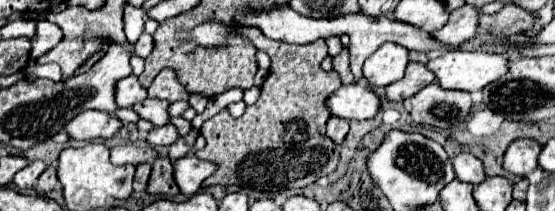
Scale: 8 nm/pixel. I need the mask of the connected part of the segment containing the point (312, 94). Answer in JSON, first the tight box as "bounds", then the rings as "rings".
{"bounds":[196,28,342,192],"rings":[[[244,28],[244,34],[254,42],[258,50],[266,50],[272,58],[272,66],[262,84],[262,94],[256,104],[248,106],[240,118],[228,116],[228,110],[218,112],[212,116],[200,132],[206,136],[206,146],[196,152],[198,158],[210,160],[218,166],[214,176],[210,176],[204,186],[210,184],[238,184],[242,188],[264,190],[264,192],[278,192],[284,188],[304,188],[316,182],[322,176],[328,176],[336,170],[338,164],[338,150],[336,144],[326,136],[326,120],[330,118],[330,110],[326,106],[330,94],[342,86],[336,72],[326,72],[320,68],[320,62],[328,56],[326,40],[316,40],[310,44],[286,44],[280,40],[266,38],[258,28]]]}

